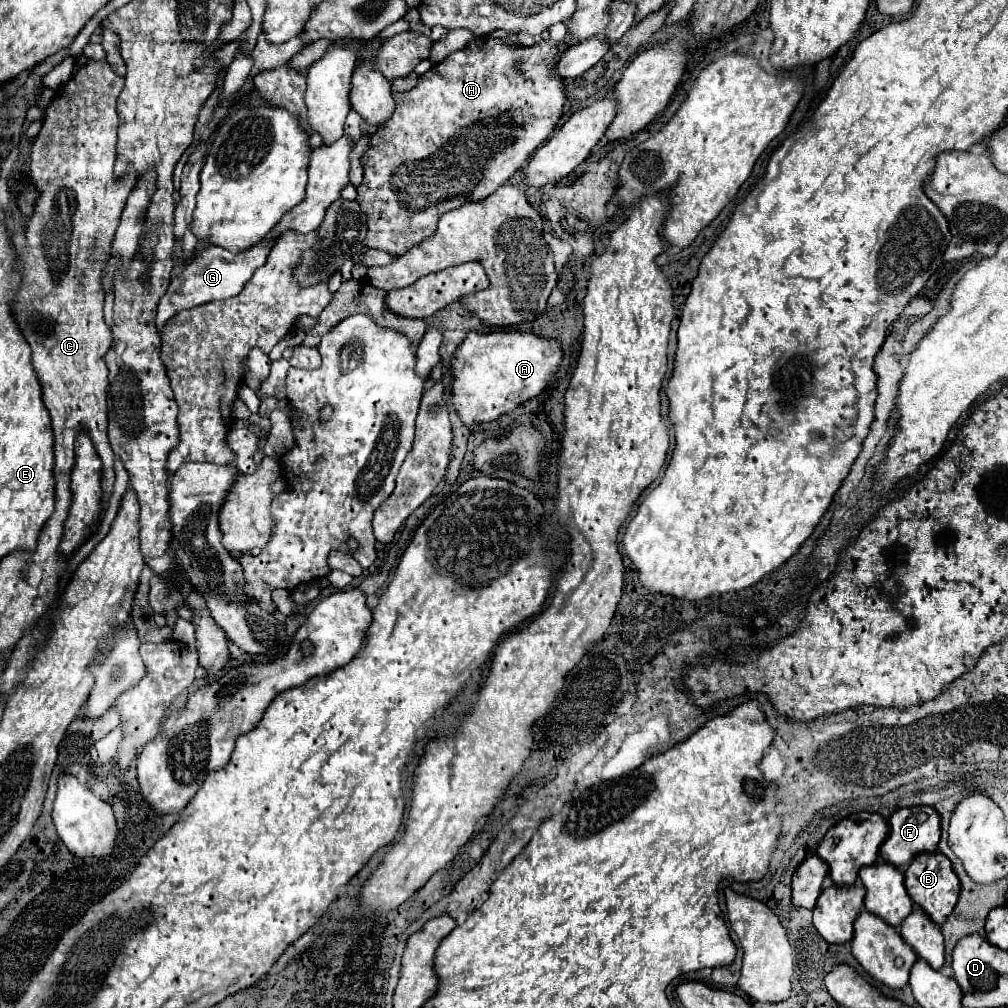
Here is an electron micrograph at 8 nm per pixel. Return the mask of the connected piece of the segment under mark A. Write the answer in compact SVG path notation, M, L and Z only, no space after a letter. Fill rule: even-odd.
M471 331L455 349L451 361L451 401L457 417L471 427L475 423L495 421L503 413L513 411L545 389L547 381L557 373L561 357L563 353L555 339L543 339L519 331Z

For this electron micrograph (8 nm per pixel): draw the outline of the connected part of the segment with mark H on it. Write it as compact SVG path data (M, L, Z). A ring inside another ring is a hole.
M483 37L483 39L473 39L469 41L469 45L465 45L465 49L451 53L445 61L433 65L433 69L429 69L423 77L419 77L417 87L413 87L407 93L395 93L395 113L389 121L385 121L385 125L381 129L377 129L373 133L373 137L369 139L369 149L363 153L363 181L359 185L359 193L357 193L357 203L361 205L361 211L367 213L367 235L365 235L365 247L371 249L381 249L389 255L403 255L405 251L409 251L411 247L419 245L421 241L425 241L427 237L431 237L435 233L437 221L443 213L463 207L465 203L473 203L473 201L483 201L489 193L493 193L499 185L503 185L517 169L521 169L521 165L533 155L533 151L545 143L549 139L549 135L553 133L557 121L561 119L563 113L563 105L565 105L565 83L553 75L553 65L557 61L557 57L563 53L565 45L553 45L551 41L541 41L533 47L509 47L505 45L501 39L493 39L493 37ZM515 59L523 59L523 73L517 73L513 69L513 61Z

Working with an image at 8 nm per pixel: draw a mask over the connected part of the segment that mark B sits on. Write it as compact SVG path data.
M935 851L935 853L919 853L905 871L905 887L913 899L915 905L919 905L937 925L943 925L945 917L953 911L957 899L959 899L959 883L957 875L951 869L951 861Z

